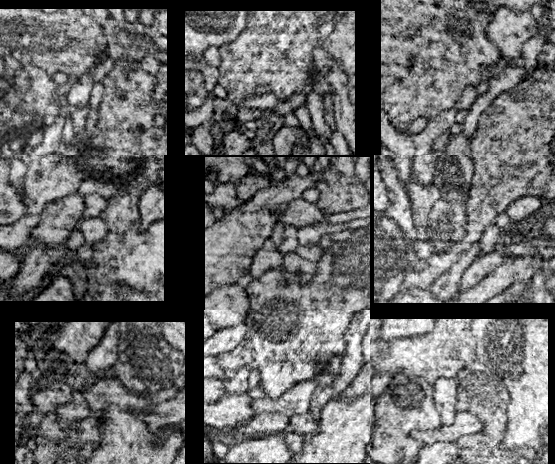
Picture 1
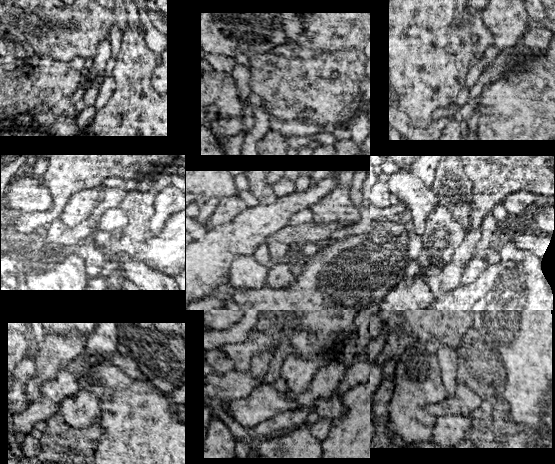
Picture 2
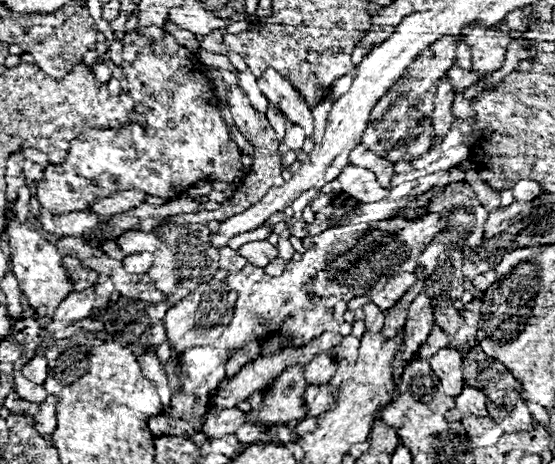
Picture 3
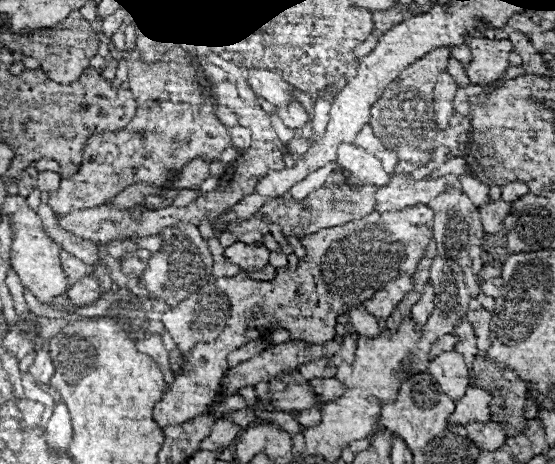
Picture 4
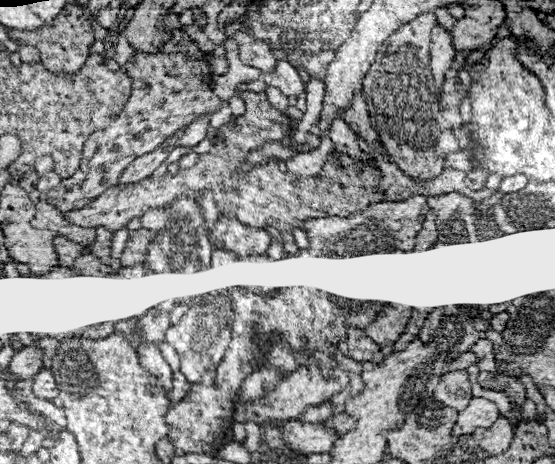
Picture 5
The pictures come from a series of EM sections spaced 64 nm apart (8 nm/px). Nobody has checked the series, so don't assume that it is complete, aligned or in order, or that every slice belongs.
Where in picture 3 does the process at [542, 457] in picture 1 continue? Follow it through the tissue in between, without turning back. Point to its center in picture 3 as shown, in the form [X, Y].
[534, 317]

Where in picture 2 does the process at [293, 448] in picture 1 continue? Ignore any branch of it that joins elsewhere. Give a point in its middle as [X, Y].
[321, 429]

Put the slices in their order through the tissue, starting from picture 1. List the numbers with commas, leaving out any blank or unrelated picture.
1, 2, 3, 4, 5

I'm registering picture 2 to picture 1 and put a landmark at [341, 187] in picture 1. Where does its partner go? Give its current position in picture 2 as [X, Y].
[333, 209]

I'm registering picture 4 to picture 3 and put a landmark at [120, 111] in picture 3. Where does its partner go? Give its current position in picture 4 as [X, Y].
[122, 113]

